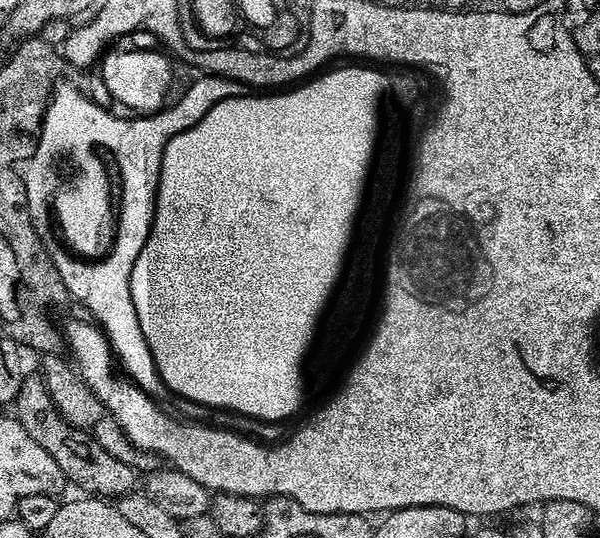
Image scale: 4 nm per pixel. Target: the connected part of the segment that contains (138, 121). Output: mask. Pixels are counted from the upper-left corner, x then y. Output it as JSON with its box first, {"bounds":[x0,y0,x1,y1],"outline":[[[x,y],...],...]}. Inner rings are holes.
{"bounds":[21,73,245,400],"outline":[[[208,73],[199,77],[203,78],[197,79],[175,103],[171,102],[166,108],[156,113],[148,113],[146,116],[129,116],[133,118],[122,118],[119,114],[110,114],[105,107],[98,106],[91,98],[86,98],[73,83],[66,80],[60,81],[51,91],[51,100],[43,113],[43,126],[39,130],[39,143],[35,145],[35,153],[26,163],[27,171],[24,169],[21,174],[25,184],[27,211],[31,217],[31,223],[41,244],[53,260],[55,271],[63,281],[64,291],[68,295],[71,293],[81,305],[87,306],[88,312],[92,314],[88,315],[107,335],[111,349],[121,363],[122,373],[156,400],[162,399],[162,394],[166,395],[168,388],[153,364],[153,356],[149,352],[149,344],[145,344],[145,336],[141,336],[141,324],[133,308],[131,273],[133,264],[145,244],[147,234],[151,231],[151,216],[155,213],[155,191],[159,189],[163,153],[169,140],[173,140],[173,136],[193,128],[193,124],[200,122],[218,102],[224,102],[230,98],[241,98],[245,94],[243,83],[234,82],[231,78]],[[47,214],[111,214],[113,218],[121,218],[121,234],[113,256],[95,266],[79,264],[67,258],[49,236]]]}

